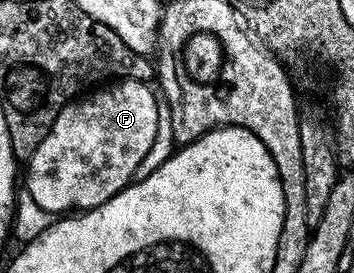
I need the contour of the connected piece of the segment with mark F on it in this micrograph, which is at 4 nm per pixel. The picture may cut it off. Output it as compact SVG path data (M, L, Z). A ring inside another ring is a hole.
M128 79L109 84L90 96L82 95L70 100L55 118L43 142L39 142L35 154L29 157L29 173L26 176L24 173L23 184L43 210L54 214L73 214L78 210L98 208L122 192L136 177L139 162L143 162L147 150L151 150L151 142L155 142L155 126L159 122L159 113L155 111L158 93L149 89L144 79Z

